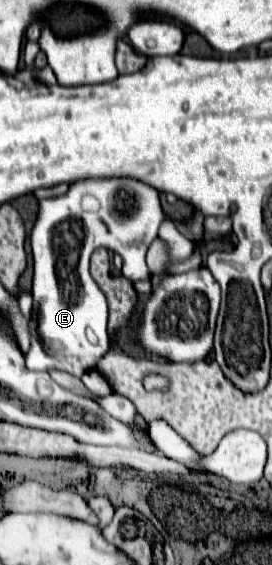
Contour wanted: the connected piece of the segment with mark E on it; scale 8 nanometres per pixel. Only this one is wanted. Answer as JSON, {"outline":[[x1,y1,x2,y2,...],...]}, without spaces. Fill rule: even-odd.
{"outline":[[112,177,112,179,80,179,76,183,70,185,68,193,60,195,60,197,52,197,52,199,40,199,38,203,38,217,36,217,36,223,34,223,34,229,32,229,32,255,34,255,34,283,32,283,32,297,34,297,34,315,32,315,32,325,34,325,34,317,36,317,36,333,40,337,40,343,32,337,32,349,26,353,26,367,30,371,50,371,50,369,60,369,60,371,66,371,74,377,82,377,86,371,90,371,98,361,100,357,110,349,108,347,108,303,104,293,98,287,90,274,90,258,92,253,100,247,108,249,108,251,114,251,118,253,122,259,124,259,124,277,132,279,132,281,144,281,144,279,150,279,150,271,148,271,148,265,146,265,146,251,148,247,152,245,152,241,158,237,158,229,162,225,162,221,166,219,168,215,164,213,162,209,162,203,160,203,160,195,154,187,150,185,144,185,142,181,138,179,130,179,130,177]]}

